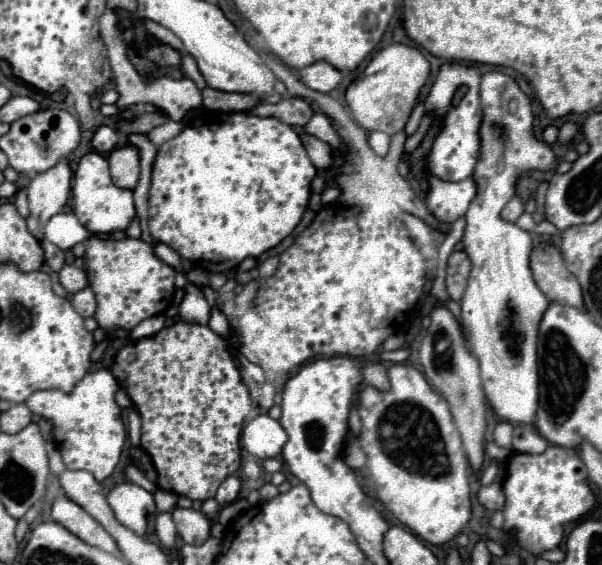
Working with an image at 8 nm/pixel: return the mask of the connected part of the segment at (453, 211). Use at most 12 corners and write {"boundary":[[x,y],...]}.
{"boundary":[[429,173],[425,201],[443,223],[465,215],[477,187]]}

